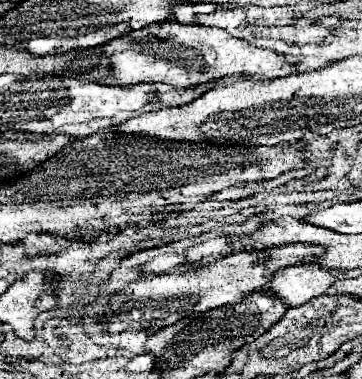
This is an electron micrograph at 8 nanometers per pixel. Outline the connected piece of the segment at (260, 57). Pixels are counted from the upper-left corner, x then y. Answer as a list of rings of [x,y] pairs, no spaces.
[[[166,22],[166,26],[146,26],[142,30],[136,30],[134,34],[108,42],[98,50],[102,50],[110,58],[112,62],[110,76],[114,78],[116,84],[122,86],[132,86],[142,82],[146,84],[164,82],[176,88],[190,88],[232,74],[244,74],[256,80],[272,80],[294,74],[294,64],[286,62],[282,54],[274,50],[256,48],[246,40],[230,36],[226,30],[198,26],[198,24],[186,26],[178,22]]]

